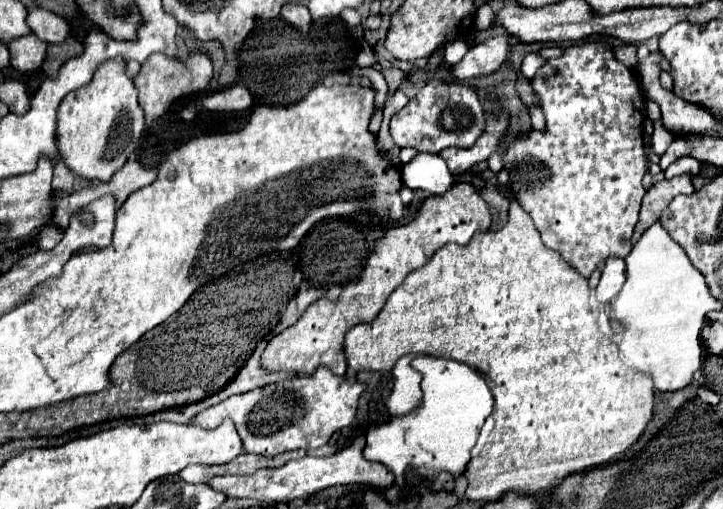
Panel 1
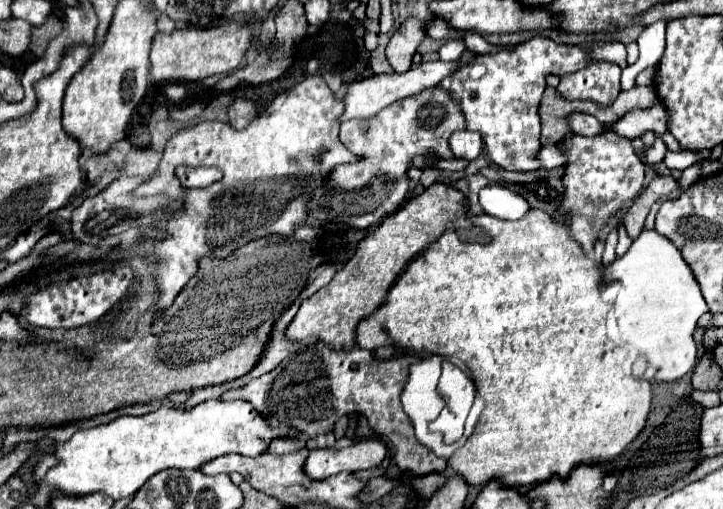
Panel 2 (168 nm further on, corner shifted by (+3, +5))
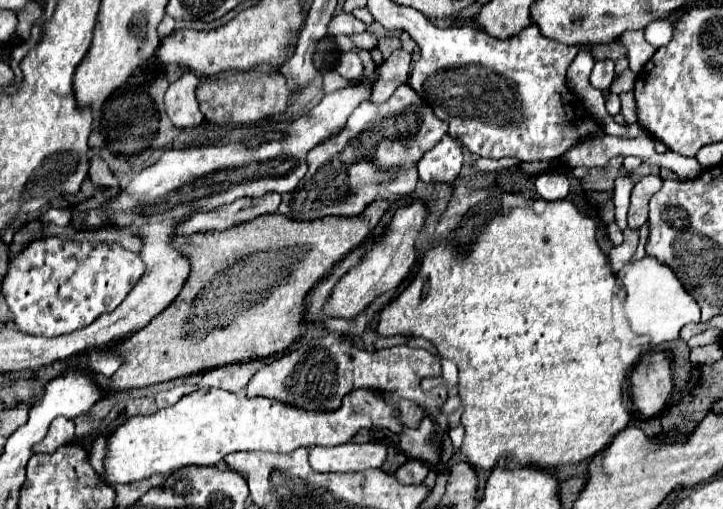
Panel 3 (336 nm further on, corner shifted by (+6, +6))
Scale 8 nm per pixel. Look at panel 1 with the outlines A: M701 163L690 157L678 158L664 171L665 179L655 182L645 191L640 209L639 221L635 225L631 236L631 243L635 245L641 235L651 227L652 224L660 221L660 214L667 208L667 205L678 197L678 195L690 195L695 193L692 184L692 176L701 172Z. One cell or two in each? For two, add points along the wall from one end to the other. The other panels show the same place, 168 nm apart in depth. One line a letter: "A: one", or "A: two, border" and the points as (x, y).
A: two, border (692, 175), (680, 173), (665, 179)

